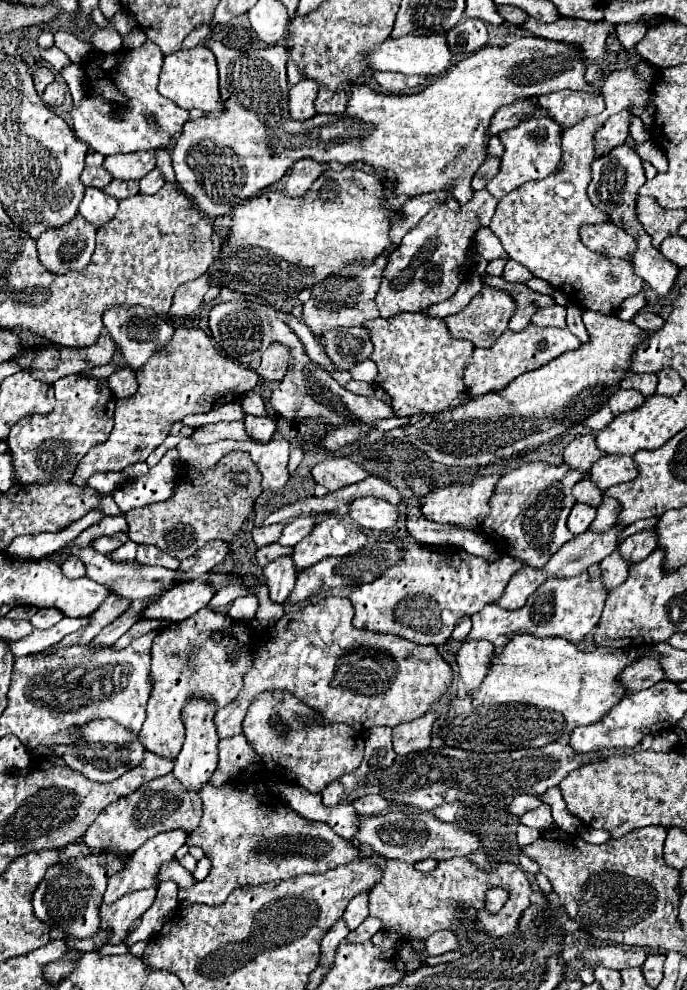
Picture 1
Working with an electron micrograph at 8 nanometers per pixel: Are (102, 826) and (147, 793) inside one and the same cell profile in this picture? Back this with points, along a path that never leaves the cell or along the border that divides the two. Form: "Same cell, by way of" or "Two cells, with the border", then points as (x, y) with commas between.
Same cell, by way of (117, 821), (133, 802)

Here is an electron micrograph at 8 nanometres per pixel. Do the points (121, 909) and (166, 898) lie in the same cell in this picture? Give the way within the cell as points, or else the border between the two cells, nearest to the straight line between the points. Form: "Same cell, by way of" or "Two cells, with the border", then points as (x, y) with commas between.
Two cells, with the border (123, 943), (127, 933), (136, 925), (142, 914), (150, 908), (150, 905), (154, 903), (156, 894), (158, 894), (158, 886)

